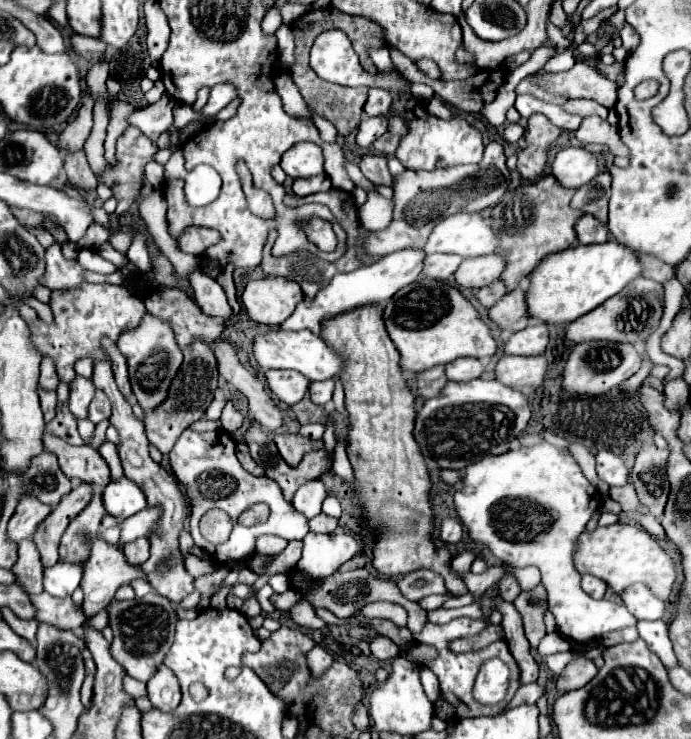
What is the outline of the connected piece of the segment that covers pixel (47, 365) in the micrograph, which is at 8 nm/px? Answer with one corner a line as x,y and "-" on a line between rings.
44,356
42,362
40,362
40,386
42,386
42,388
56,390
58,382
60,382
60,378
58,378
58,374
56,374
54,362
52,362
50,358

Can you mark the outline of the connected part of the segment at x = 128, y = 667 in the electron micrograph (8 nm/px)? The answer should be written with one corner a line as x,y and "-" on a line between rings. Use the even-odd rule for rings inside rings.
150,592
142,600
130,600
130,602
112,602
108,606
110,610
110,626
114,630
114,642
112,642
112,654
120,666
124,666
126,674
148,682
158,666
162,664
164,656
168,654
172,642
174,642
174,630
176,630
176,612
168,598

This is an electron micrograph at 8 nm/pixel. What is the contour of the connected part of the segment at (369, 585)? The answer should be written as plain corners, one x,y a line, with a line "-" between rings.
366,568
352,570
352,572
334,572
332,576
328,576
328,578
322,580
322,586
318,586
318,590
314,590
314,594
306,594
306,600
310,600
310,604
314,608
326,608
326,610
330,610
338,618
348,618
356,610
364,608
370,602
386,600
386,602
394,602
394,604
404,606
409,613
407,627
412,633
418,633
418,630
422,630
424,622
427,622
427,612
421,608
418,602
406,600
400,594
400,590
394,584
394,580
382,578
382,576
376,576
376,574
370,574

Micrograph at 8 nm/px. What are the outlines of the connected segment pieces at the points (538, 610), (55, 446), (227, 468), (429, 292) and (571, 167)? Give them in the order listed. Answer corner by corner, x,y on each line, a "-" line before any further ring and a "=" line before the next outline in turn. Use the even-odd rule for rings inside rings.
542,584
528,592
520,592
520,596
514,600
516,610
520,612
524,620
524,632
532,648
538,648
540,640
546,634
544,628
544,614
548,610
548,594
=
44,432
44,450
56,454
62,472
68,478
80,478
90,482
94,488
104,488
110,482
110,468
98,450
90,446
70,446
62,438
=
184,430
182,436
178,438
178,442
174,444
172,452
170,452
170,466
174,476
178,478
178,482
186,488
186,494
190,498
190,534
194,538
194,544
200,546
202,550
206,550
212,558
216,560
242,560
254,554
254,540
260,534
274,534
286,540
302,540
310,526
308,526
308,518
304,514
300,514
282,494
278,482
274,482
268,476
254,476
250,472
246,472
238,458
236,458
236,442
230,438
230,434
226,434
226,430
216,430
216,432
192,432
192,430
-
254,502
264,502
270,508
270,516
264,524
256,524
256,526
242,526
238,524
238,516
-
208,508
222,508
224,512
230,514
232,522
234,522
234,530
230,534
230,540
224,544
210,544
208,540
202,538
200,530
198,530
198,522
202,518
202,514
=
422,278
418,282
412,282
412,286
398,290
388,306
384,308
384,322
386,330
396,344
400,352
400,366
404,372
422,372
438,364
448,364
460,356
474,356
474,358
490,358
496,352
496,340
492,336
490,326
482,320
478,310
470,304
466,296
458,288
450,288
450,284
432,280
432,278
=
582,146
562,148
552,162
552,174
566,188
580,188
594,180
598,172
600,172
598,156

